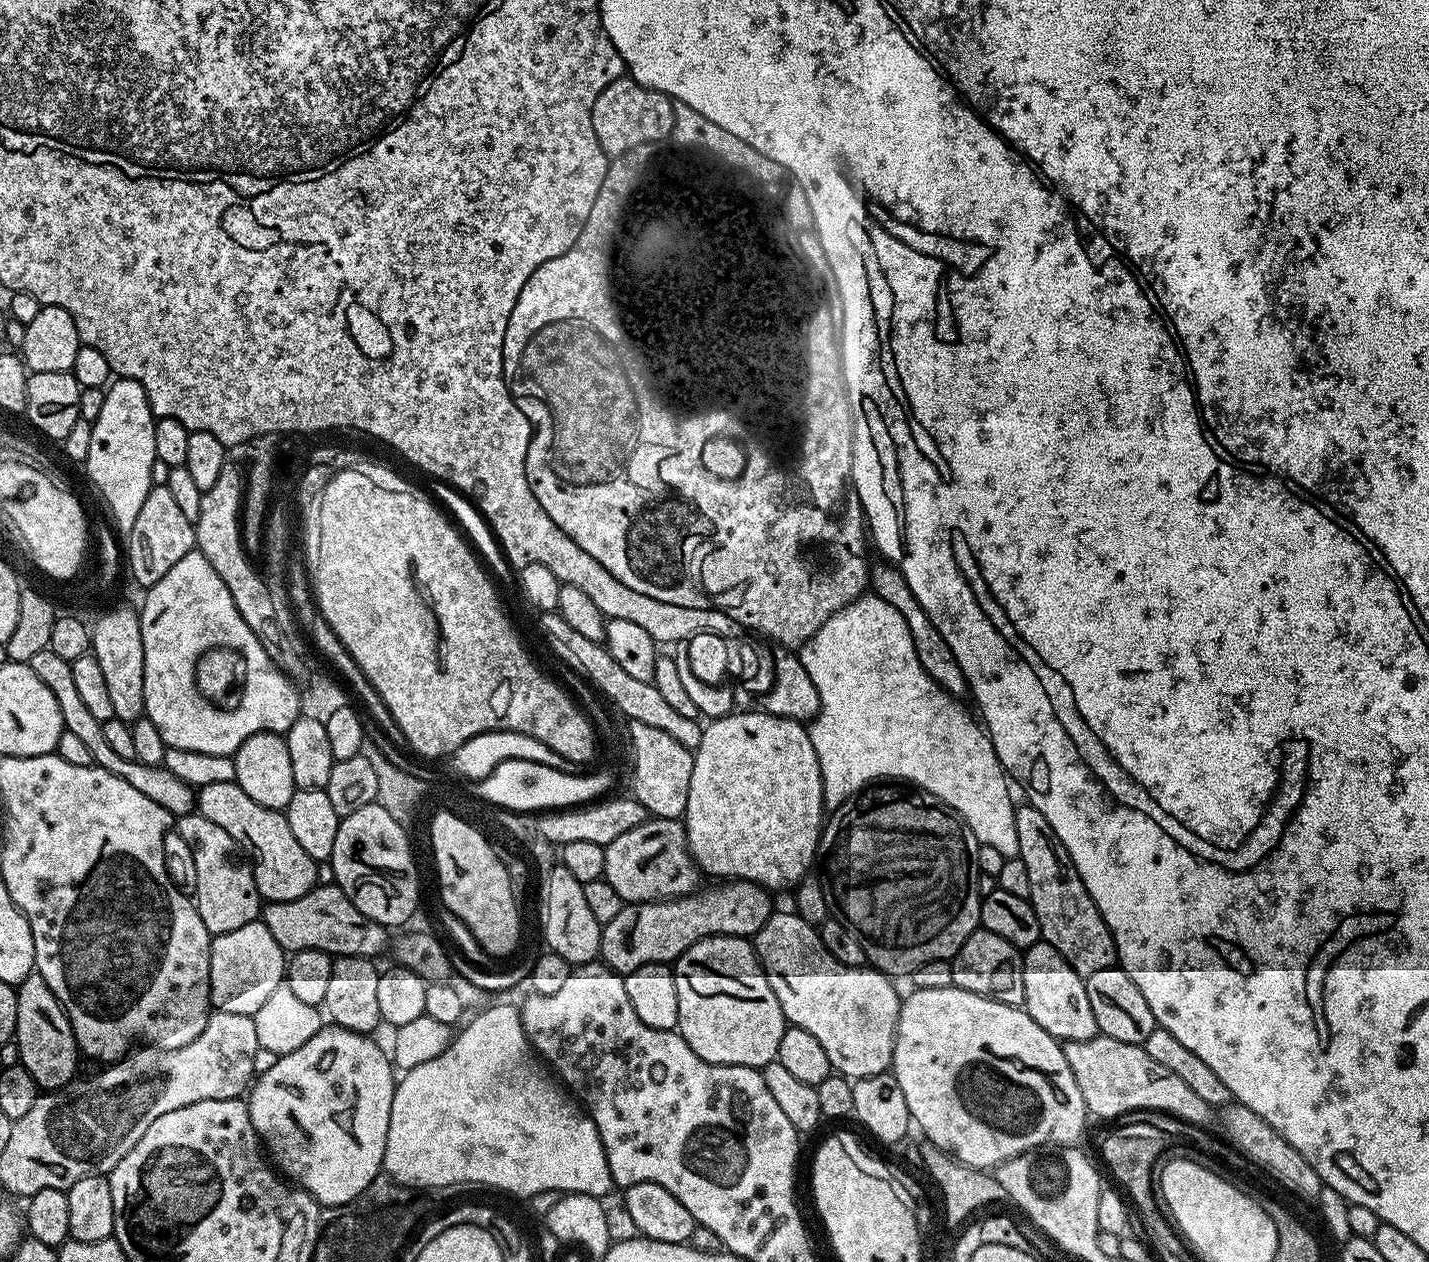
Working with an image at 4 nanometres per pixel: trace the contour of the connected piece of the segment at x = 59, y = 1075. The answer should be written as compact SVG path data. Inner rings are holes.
M39 974L27 976L16 988L16 1034L14 1045L20 1051L19 1063L44 1090L59 1090L77 1075L76 1036L64 1007Z

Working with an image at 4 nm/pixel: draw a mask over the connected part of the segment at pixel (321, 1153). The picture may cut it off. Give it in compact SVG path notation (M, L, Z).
M321 1026L314 1034L314 1038L310 1038L310 1042L298 1046L298 1050L294 1050L290 1054L277 1056L274 1066L270 1066L270 1070L261 1072L255 1077L254 1083L251 1085L250 1091L246 1096L250 1122L254 1122L254 1130L259 1134L260 1143L266 1149L271 1163L293 1185L299 1186L304 1191L309 1192L316 1199L316 1203L321 1206L329 1204L330 1207L336 1208L339 1204L348 1204L351 1200L358 1199L375 1182L376 1175L381 1175L384 1166L386 1134L390 1126L390 1106L394 1102L398 1080L395 1075L392 1077L394 1065L389 1053L385 1049L383 1052L372 1039L371 1035L363 1032L351 1032L345 1028L337 1028L335 1026Z

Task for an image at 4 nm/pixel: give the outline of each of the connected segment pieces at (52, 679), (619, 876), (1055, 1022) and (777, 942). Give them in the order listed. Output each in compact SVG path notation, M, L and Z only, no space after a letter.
M49 646L38 650L38 654L34 654L34 658L30 658L27 664L34 670L34 674L38 674L38 678L42 678L42 682L46 682L46 686L50 686L50 694L54 694L54 702L58 702L58 710L62 710L64 731L76 735L90 749L95 767L104 768L110 774L130 782L134 790L146 794L150 802L158 802L158 806L165 808L173 817L189 815L196 808L196 792L191 784L182 782L182 778L170 774L170 770L163 766L142 764L137 759L122 758L107 744L103 723L98 718L94 718L94 714L90 714L90 709L83 704L78 694L78 686L74 683L69 660L54 654L54 650Z
M649 818L643 824L626 830L614 838L604 849L606 866L603 879L618 890L620 897L629 904L671 900L697 891L698 869L688 852L688 839L680 820Z
M1041 938L1037 944L1023 949L1024 969L1022 970L1022 990L1024 991L1025 1012L1046 1034L1055 1040L1092 1040L1098 1035L1094 1009L1090 1006L1090 998L1086 998L1084 977L1069 966L1066 958L1054 950Z
M792 910L773 911L756 933L754 947L770 982L770 990L774 990L774 998L778 998L782 1006L785 1021L791 1027L806 1030L806 1034L818 1038L822 1050L826 1050L826 1058L830 1058L833 1069L839 1075L857 1081L891 1069L902 1003L901 993L896 993L896 988L892 985L895 984L893 977L871 966L842 966L842 962L838 962L830 954L830 950L822 946L819 931Z

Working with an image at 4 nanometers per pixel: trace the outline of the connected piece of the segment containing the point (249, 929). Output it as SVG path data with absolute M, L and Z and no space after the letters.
M257 918L238 930L213 936L210 950L210 994L212 1008L226 1014L255 1017L258 1010L286 980L286 953L274 942L274 934L266 930L263 919Z

